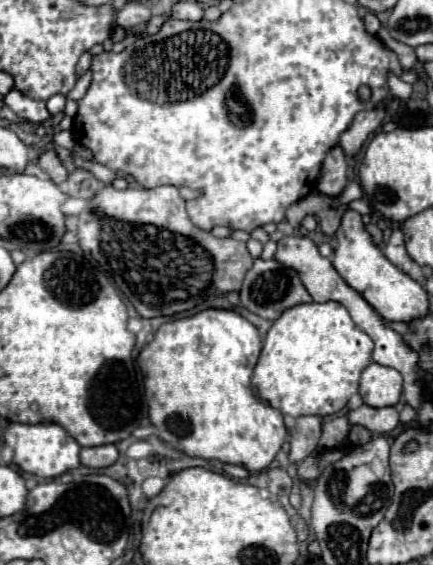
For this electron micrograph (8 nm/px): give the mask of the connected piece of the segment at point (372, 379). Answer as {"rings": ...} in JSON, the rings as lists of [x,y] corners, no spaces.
{"rings":[[[372,362],[360,378],[360,396],[368,406],[394,406],[400,402],[402,376],[388,366]]]}

